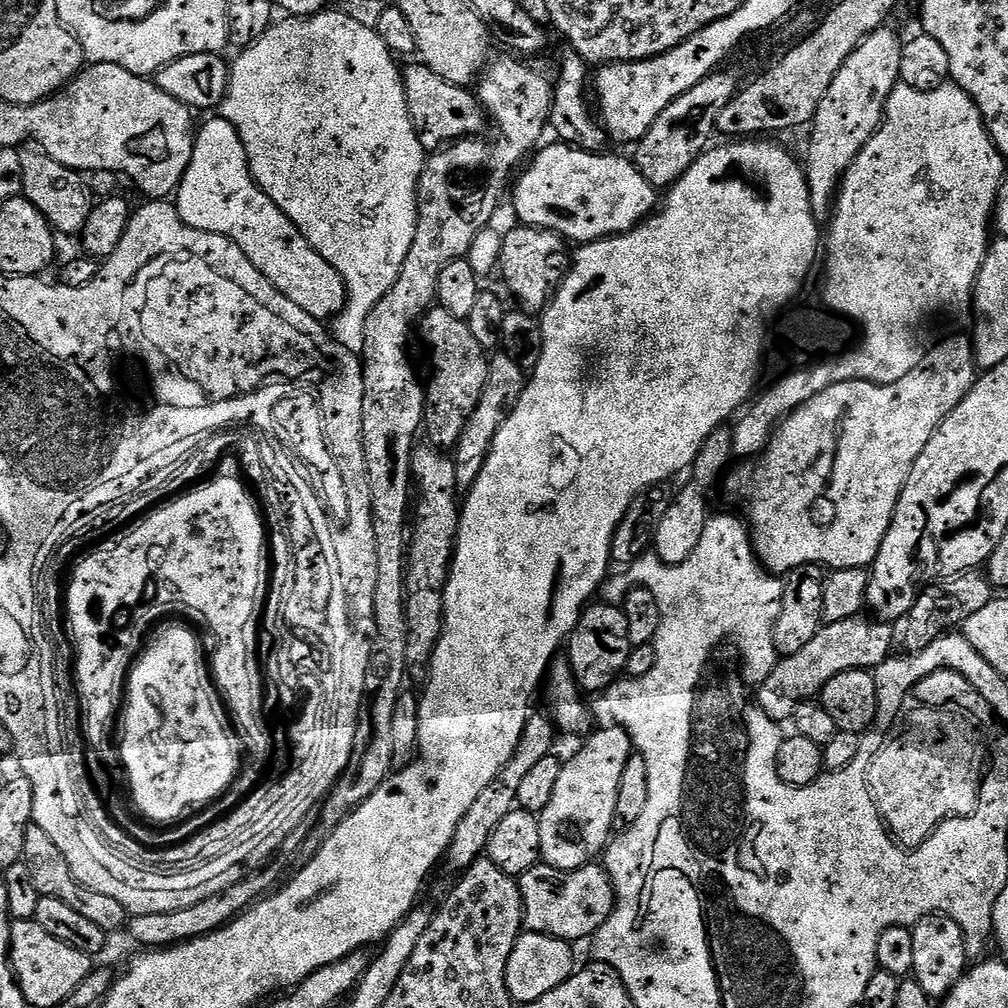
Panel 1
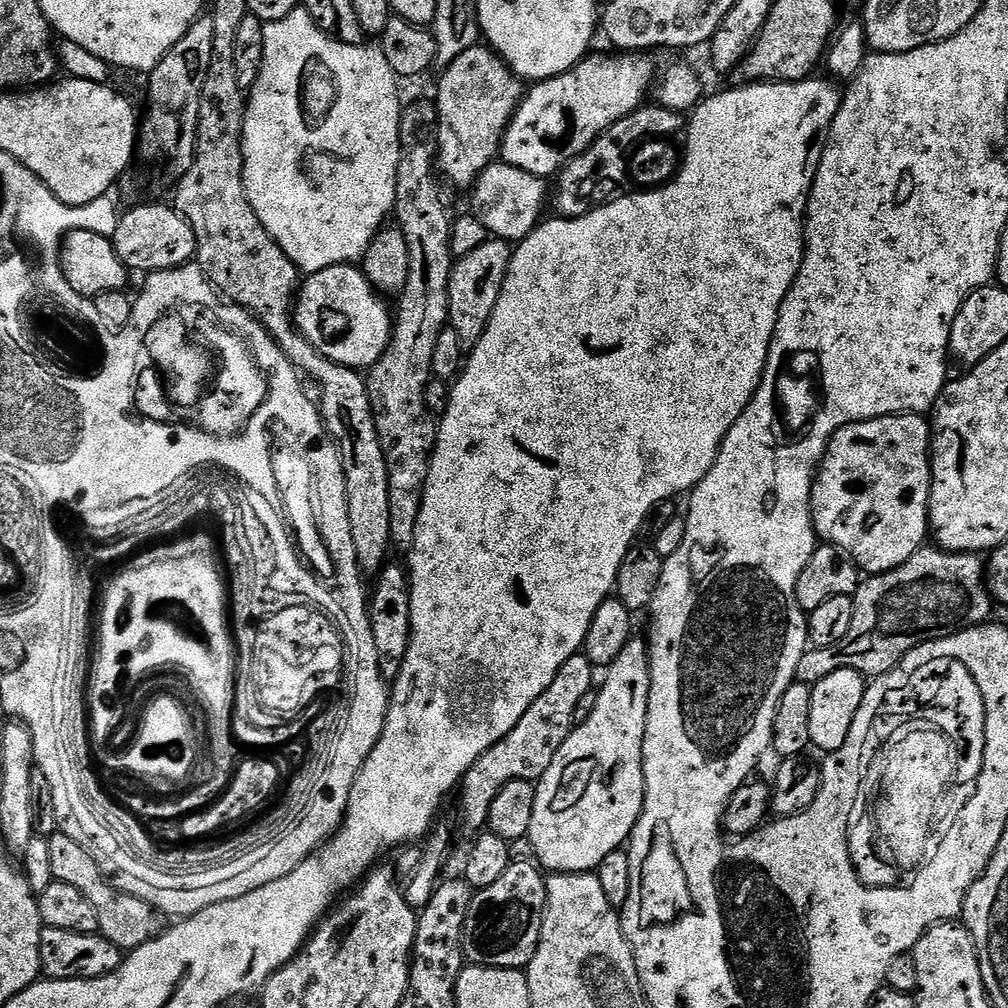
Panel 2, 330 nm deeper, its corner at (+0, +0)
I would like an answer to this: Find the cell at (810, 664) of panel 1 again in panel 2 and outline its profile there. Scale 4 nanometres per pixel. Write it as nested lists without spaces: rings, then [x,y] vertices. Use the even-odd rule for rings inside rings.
[[[925,546],[902,566],[880,576],[869,575],[854,599],[854,622],[850,622],[848,639],[832,648],[809,647],[798,662],[799,683],[817,684],[826,674],[843,668],[858,670],[866,678],[884,676],[920,644],[993,619],[994,601],[988,591],[985,561],[975,552],[946,552],[939,546]]]

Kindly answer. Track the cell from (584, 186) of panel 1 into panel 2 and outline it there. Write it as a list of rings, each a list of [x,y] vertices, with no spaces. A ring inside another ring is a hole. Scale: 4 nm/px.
[[[503,162],[494,163],[477,178],[471,189],[472,208],[481,226],[489,228],[495,239],[519,242],[536,229],[545,215],[544,199],[548,196],[548,188],[544,184],[547,183],[541,177],[526,174],[526,170],[512,168]]]

